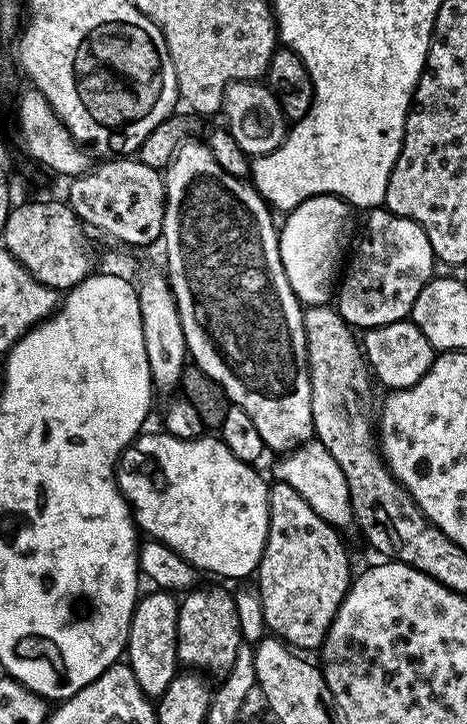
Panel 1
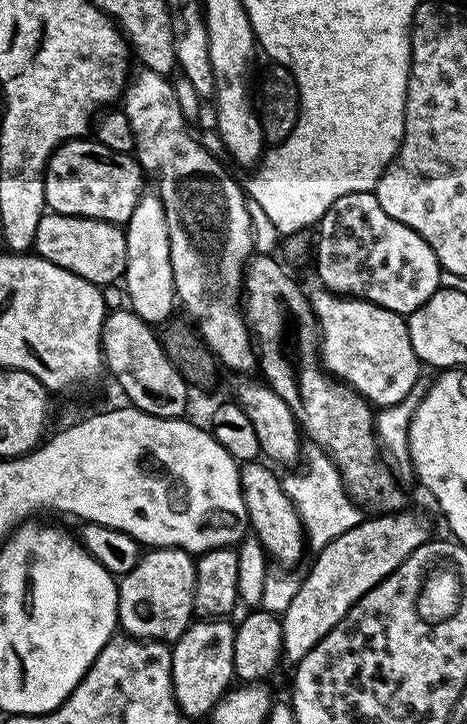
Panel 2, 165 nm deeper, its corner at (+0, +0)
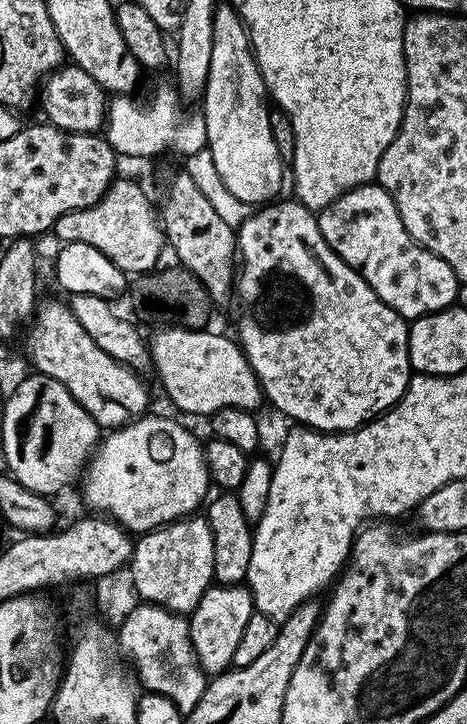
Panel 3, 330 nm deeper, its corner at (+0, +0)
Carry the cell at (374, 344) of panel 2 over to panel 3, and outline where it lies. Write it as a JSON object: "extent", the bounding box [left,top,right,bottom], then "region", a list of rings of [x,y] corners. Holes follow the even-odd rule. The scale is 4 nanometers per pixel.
{"extent":[234,198,414,432],"region":[[[295,198],[282,199],[257,207],[255,211],[248,215],[246,222],[240,224],[236,232],[239,272],[234,280],[234,304],[236,300],[237,306],[240,307],[240,313],[236,316],[234,336],[240,347],[243,348],[244,357],[250,362],[250,366],[258,378],[263,399],[267,403],[269,400],[282,415],[289,416],[292,422],[297,425],[315,428],[318,432],[351,432],[353,428],[358,428],[361,424],[375,420],[376,417],[393,408],[404,396],[408,379],[414,375],[410,354],[408,353],[410,324],[390,306],[386,306],[386,302],[382,302],[378,298],[378,294],[374,294],[374,290],[370,290],[368,283],[346,262],[342,262],[342,258],[338,258],[338,254],[334,254],[334,250],[330,250],[326,238],[322,238],[320,221],[313,209],[307,208]],[[272,292],[301,292],[304,295],[304,305],[300,308],[301,316],[297,318],[296,324],[292,324],[288,328],[287,322],[280,320],[277,322],[276,328],[272,328]]]}

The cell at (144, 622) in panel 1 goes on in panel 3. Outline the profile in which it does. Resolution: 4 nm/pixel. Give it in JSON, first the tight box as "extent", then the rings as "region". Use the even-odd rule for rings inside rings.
{"extent":[128,514,214,614],"region":[[[194,514],[143,533],[133,545],[128,567],[141,601],[190,614],[213,583],[214,540],[207,517]]]}

